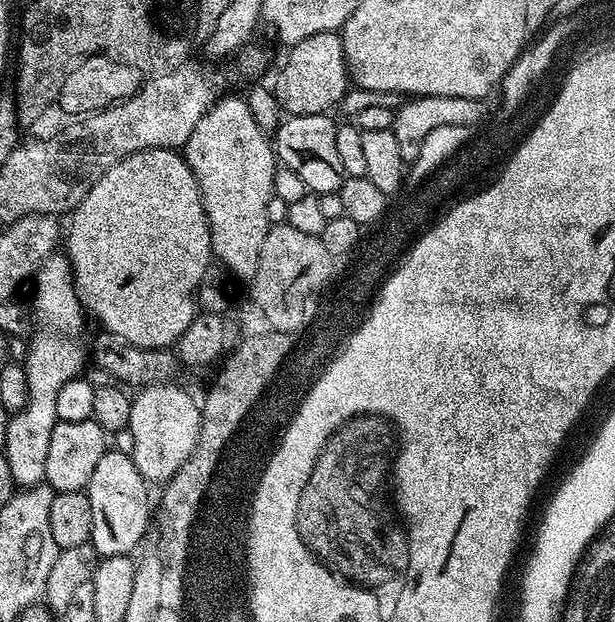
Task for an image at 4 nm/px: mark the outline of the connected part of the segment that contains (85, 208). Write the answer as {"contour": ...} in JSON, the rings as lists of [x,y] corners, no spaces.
{"contour":[[[158,147],[148,151],[138,151],[132,155],[126,155],[117,165],[113,165],[101,176],[85,193],[85,197],[77,204],[74,211],[70,212],[71,224],[65,227],[66,254],[71,261],[71,274],[75,276],[75,294],[79,302],[88,312],[91,311],[99,318],[99,323],[104,327],[107,335],[116,335],[118,339],[124,339],[126,343],[132,343],[135,347],[142,347],[145,351],[162,351],[171,349],[178,344],[181,333],[189,329],[197,314],[197,292],[208,278],[207,266],[213,263],[211,253],[211,230],[207,214],[201,201],[199,182],[193,177],[193,169],[189,169],[186,159],[178,150],[169,147]]]}

